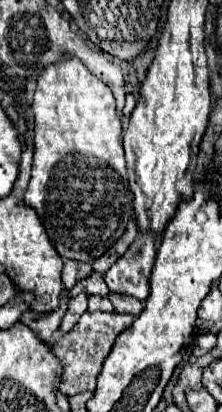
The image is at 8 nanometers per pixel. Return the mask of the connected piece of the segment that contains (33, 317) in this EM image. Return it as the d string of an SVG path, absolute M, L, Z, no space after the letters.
M63 291L61 295L61 305L57 311L53 313L47 313L47 315L39 315L39 313L33 313L33 311L27 311L23 317L19 317L19 321L23 325L27 325L31 331L37 333L37 337L43 341L43 343L49 343L53 333L59 329L59 323L61 323L61 317L67 309L67 291Z

